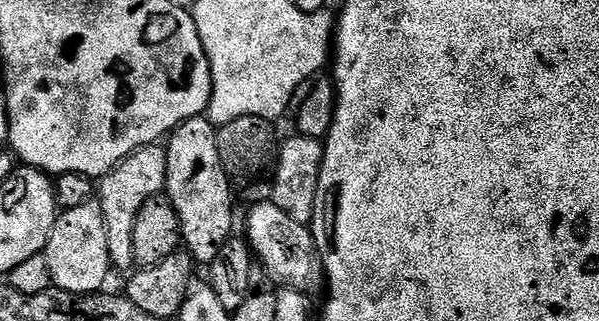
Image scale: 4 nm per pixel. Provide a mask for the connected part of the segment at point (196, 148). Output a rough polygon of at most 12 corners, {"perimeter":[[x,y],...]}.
{"perimeter":[[217,129],[168,134],[165,193],[184,248],[217,253],[234,232]]}

